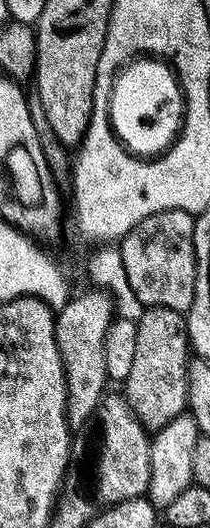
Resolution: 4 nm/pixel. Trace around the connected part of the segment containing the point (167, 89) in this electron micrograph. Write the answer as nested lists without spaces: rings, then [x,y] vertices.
[[[139,56],[132,62],[126,62],[122,69],[114,75],[113,80],[109,113],[112,119],[112,128],[116,128],[117,139],[126,149],[127,156],[139,155],[140,148],[143,151],[155,149],[162,154],[176,148],[176,143],[181,141],[181,137],[184,136],[182,120],[190,116],[188,86],[184,84],[184,78],[178,76],[176,62],[155,60],[153,56]]]

